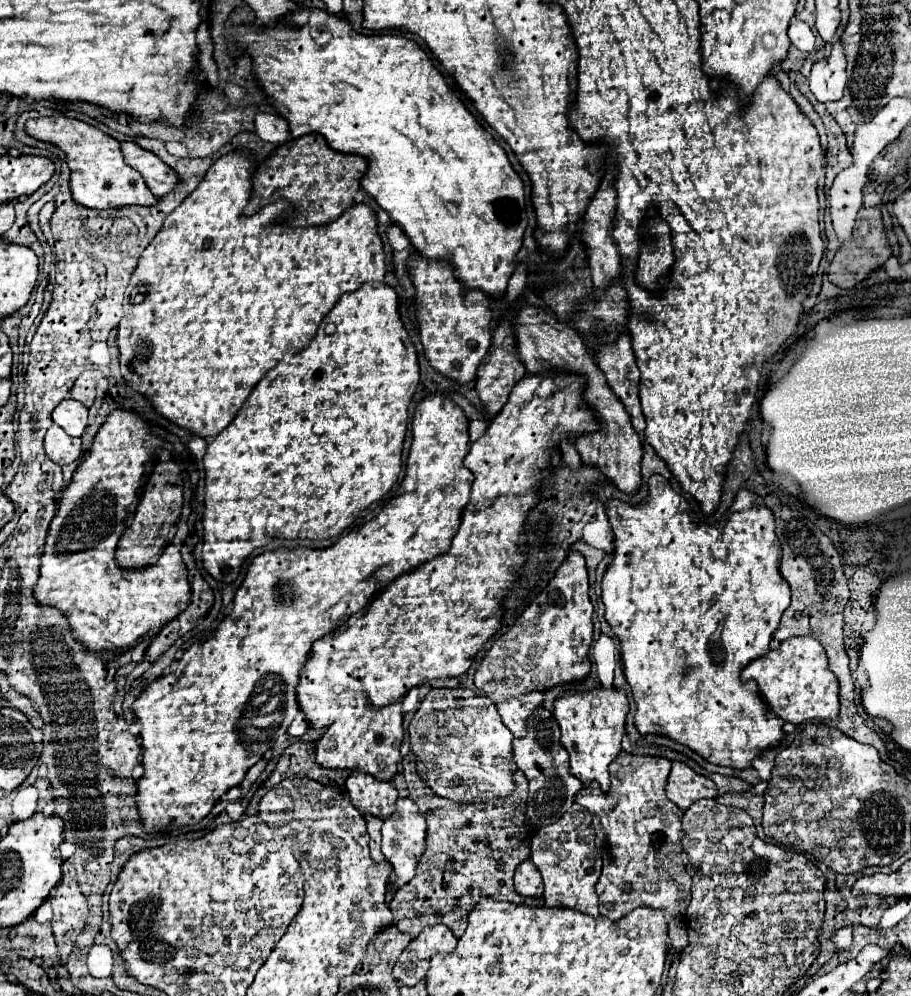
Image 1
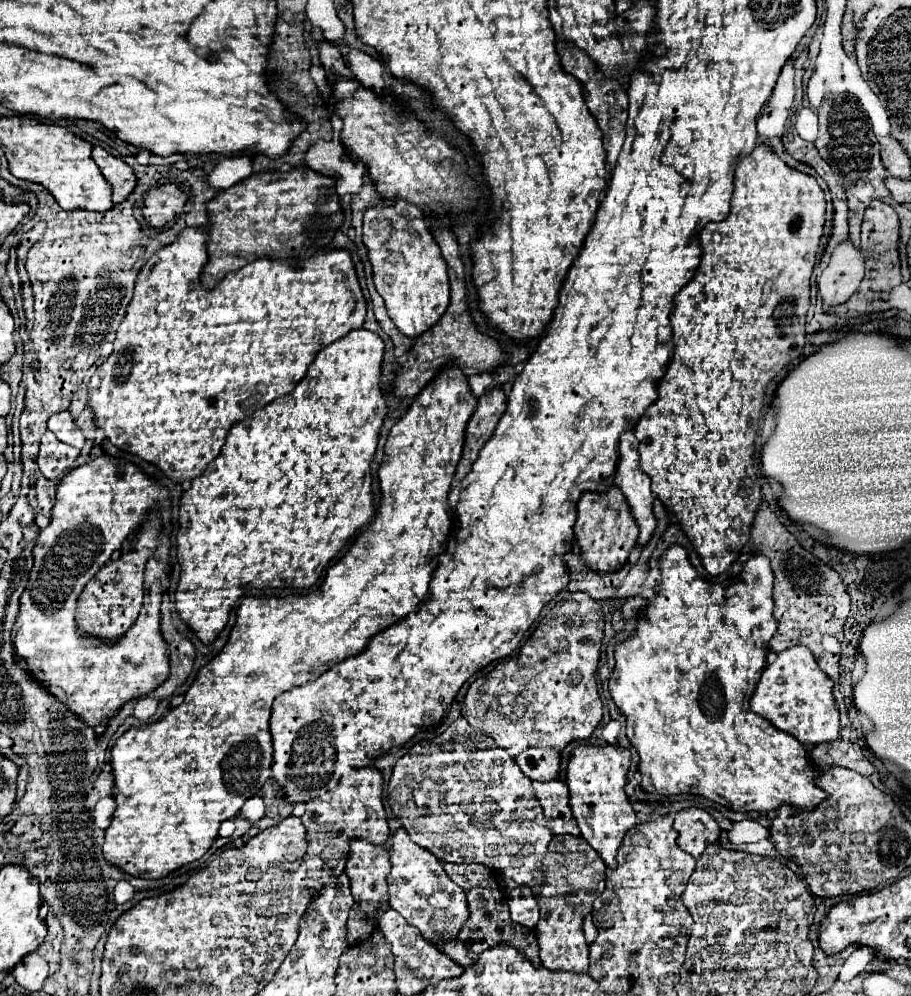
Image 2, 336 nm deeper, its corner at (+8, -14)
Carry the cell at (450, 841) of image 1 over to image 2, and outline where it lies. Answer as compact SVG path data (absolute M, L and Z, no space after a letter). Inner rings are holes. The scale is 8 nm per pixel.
M444 862L444 870L446 874L460 884L466 890L468 896L468 910L470 916L464 922L460 934L448 942L440 942L440 950L450 956L454 962L458 962L462 968L468 968L474 960L476 954L480 954L486 948L492 948L500 942L506 942L514 948L518 948L524 956L528 956L530 962L534 962L536 966L540 966L540 958L538 958L538 942L536 942L536 934L530 928L524 928L516 922L510 920L510 912L508 912L508 904L506 904L506 892L500 890L500 874L488 866L482 864L450 864Z

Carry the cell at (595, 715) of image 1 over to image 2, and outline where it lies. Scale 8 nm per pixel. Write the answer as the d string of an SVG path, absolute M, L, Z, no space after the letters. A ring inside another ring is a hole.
M580 744L572 750L568 768L566 768L566 784L570 788L570 808L580 826L582 836L598 850L604 858L606 866L616 866L616 854L622 844L624 834L638 822L636 812L624 792L626 774L630 768L630 750L622 746L586 746Z

